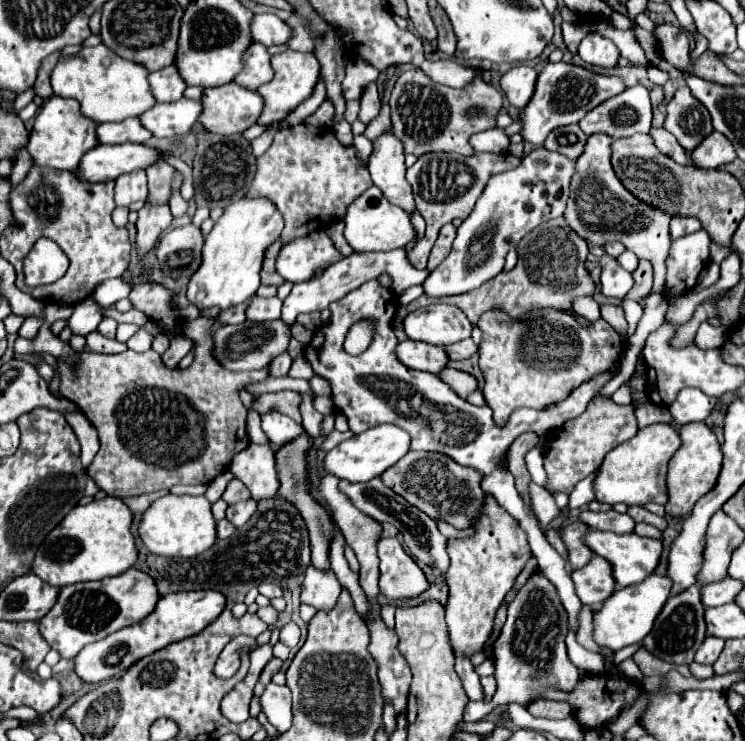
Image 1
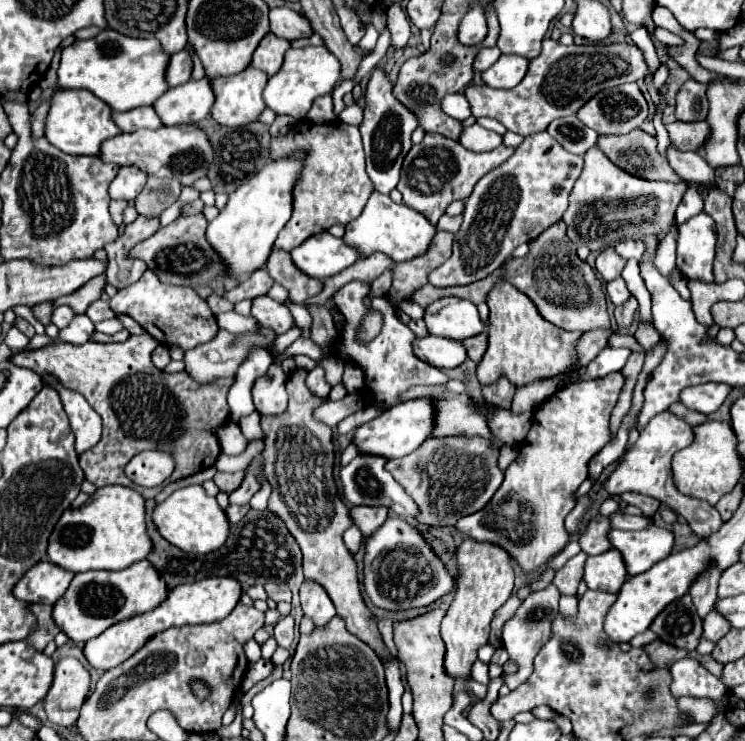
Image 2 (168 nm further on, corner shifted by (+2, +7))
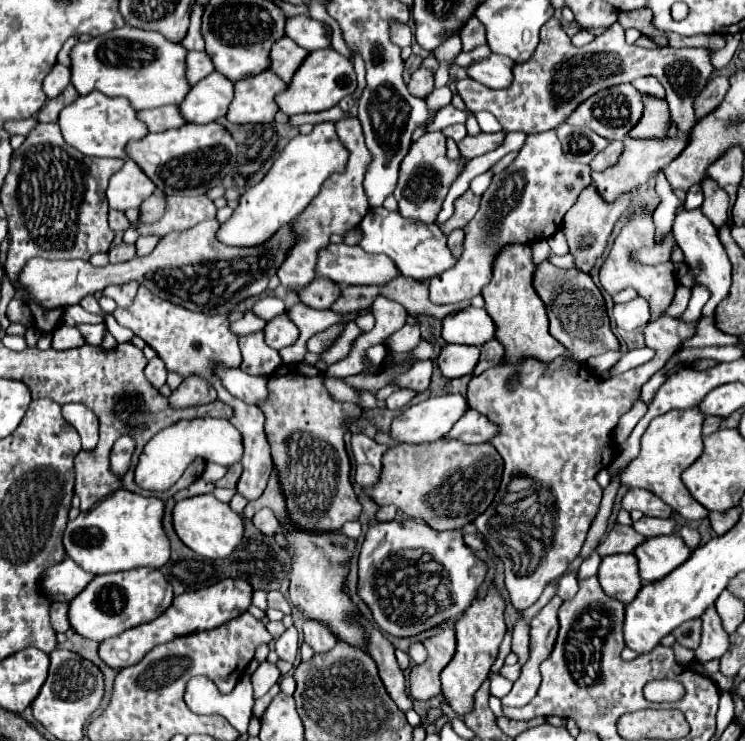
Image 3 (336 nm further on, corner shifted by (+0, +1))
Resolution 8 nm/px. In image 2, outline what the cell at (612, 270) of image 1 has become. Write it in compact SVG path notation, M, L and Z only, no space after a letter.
M621 277L607 283L607 293L609 293L609 299L613 301L613 305L623 305L631 297L631 293L629 293L629 289Z

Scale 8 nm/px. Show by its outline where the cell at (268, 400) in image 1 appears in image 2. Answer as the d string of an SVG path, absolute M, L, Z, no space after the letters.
M295 369L287 379L289 407L279 415L277 429L265 429L265 477L271 485L269 511L277 513L285 521L289 533L293 533L301 553L303 553L303 573L305 579L319 583L329 599L333 601L337 615L345 621L347 629L369 643L381 661L389 659L385 645L381 641L377 619L371 615L367 605L361 599L359 583L357 583L357 567L353 555L343 543L343 531L353 525L353 517L349 517L349 507L341 501L337 493L337 483L333 475L335 465L335 449L333 449L333 429L313 417L313 409L325 403L309 391L305 385L307 371Z

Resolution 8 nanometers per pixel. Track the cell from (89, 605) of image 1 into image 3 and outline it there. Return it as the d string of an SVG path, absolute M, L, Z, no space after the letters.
M141 567L125 573L95 575L91 583L69 601L69 623L77 635L103 641L123 633L125 629L153 621L171 605L171 601L173 589L159 569Z

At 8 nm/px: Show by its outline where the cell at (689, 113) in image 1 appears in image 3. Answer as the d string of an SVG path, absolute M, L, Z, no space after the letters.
M717 75L717 77L709 79L705 89L695 97L697 119L703 119L711 111L715 111L715 107L719 107L719 103L723 101L723 97L727 93L727 87L729 87L729 79L725 75Z

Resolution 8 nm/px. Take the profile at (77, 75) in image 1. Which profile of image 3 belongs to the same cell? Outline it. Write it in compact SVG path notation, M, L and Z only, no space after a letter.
M125 25L73 47L71 85L79 95L101 91L107 97L125 97L135 111L177 105L189 91L183 67L185 55L183 45L171 43L155 31L137 31Z

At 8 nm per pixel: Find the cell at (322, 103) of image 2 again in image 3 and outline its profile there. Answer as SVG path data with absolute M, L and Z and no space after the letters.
M319 123L309 135L297 135L287 143L279 159L275 159L263 181L241 195L231 219L219 227L217 239L231 247L257 247L269 241L283 225L295 221L295 217L319 193L327 175L343 171L345 163L347 151L335 135L335 123Z

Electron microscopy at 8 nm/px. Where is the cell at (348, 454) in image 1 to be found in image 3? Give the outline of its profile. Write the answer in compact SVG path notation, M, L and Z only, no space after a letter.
M441 395L441 397L431 397L427 401L421 401L417 405L411 405L403 409L401 415L397 415L391 423L391 439L399 443L409 443L409 445L423 445L423 443L433 443L441 437L445 437L455 421L469 409L467 399L461 395Z

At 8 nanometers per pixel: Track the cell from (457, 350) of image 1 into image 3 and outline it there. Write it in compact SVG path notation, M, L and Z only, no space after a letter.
M495 339L487 341L485 345L481 345L481 357L479 363L475 365L473 375L483 373L487 367L495 367L497 363L501 363L501 357L503 357L503 345L499 345Z

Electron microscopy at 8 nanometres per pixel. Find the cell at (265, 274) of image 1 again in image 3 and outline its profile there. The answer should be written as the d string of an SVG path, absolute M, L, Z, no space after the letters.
M315 277L307 287L299 287L297 297L313 309L329 309L331 303L339 297L339 293L341 293L339 285L335 285L329 279Z

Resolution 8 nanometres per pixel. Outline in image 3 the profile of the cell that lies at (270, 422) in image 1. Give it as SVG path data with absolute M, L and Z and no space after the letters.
M219 369L219 377L227 391L245 403L257 405L259 401L265 401L269 395L267 377L251 377L241 369Z

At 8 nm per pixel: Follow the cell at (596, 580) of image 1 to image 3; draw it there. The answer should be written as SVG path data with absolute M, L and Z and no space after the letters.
M629 553L603 557L597 579L605 595L611 595L621 603L631 603L631 599L635 599L637 595L637 589L641 587L635 555Z

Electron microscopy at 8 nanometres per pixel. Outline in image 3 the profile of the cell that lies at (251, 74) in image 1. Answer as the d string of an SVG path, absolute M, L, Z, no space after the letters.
M283 37L277 43L273 43L271 53L269 53L269 69L281 77L285 83L291 81L293 73L297 71L297 67L303 63L303 59L307 57L307 51L303 51L303 47L299 47L297 43L293 43L291 39Z

